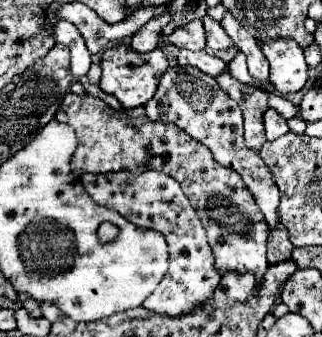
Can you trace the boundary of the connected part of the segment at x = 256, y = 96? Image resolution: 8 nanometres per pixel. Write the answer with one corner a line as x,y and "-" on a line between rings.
226,68
220,76
216,76
216,82
228,92
238,106
244,112
244,136
246,136
246,146
260,150
262,144
266,142
264,138
264,124
262,124
262,112
268,108
268,98
266,92
248,84
230,84
230,80
236,80
230,70

